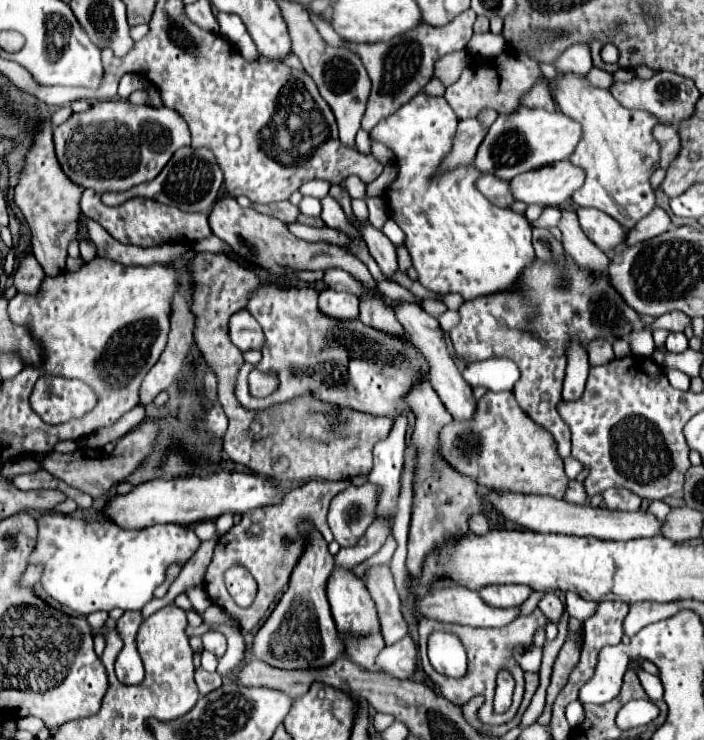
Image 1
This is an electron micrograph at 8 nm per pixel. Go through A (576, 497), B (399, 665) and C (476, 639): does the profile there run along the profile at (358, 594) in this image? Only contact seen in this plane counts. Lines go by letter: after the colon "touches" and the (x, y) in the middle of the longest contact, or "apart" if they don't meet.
A: apart
B: apart
C: apart

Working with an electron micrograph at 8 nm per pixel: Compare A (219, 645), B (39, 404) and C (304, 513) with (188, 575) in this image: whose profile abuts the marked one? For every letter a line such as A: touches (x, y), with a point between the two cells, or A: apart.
A: apart
B: apart
C: touches (208, 565)

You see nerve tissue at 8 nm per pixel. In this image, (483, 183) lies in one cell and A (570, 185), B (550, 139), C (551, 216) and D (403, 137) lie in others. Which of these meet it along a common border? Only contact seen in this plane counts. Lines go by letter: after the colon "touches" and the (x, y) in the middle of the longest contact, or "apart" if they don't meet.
A: touches (510, 190)
B: touches (495, 176)
C: apart
D: touches (484, 195)

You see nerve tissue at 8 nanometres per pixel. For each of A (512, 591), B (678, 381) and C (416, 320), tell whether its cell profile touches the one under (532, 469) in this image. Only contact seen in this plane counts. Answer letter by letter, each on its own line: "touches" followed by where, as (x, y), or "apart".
A: apart
B: apart
C: touches (472, 414)

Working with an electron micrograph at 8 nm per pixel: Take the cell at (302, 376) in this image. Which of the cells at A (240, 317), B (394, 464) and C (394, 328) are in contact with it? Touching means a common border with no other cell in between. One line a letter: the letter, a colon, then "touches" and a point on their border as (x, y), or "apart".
A: touches (259, 324)
B: touches (400, 413)
C: touches (381, 331)

